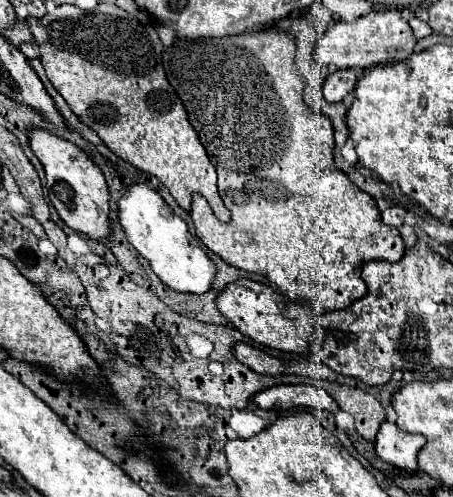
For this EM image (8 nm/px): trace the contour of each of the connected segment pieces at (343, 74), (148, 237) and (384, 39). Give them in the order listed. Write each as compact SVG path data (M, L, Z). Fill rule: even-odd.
M335 70L327 76L323 92L327 102L341 102L357 84L357 74L353 70Z
M133 182L125 188L117 202L117 222L125 232L127 242L139 252L141 258L151 264L153 272L161 278L163 284L177 292L191 294L203 294L209 290L215 276L213 262L197 246L195 238L187 230L187 224L177 214L173 214L161 194L147 182Z
M383 10L369 12L353 22L337 22L331 24L329 30L319 38L317 54L325 66L335 68L353 68L357 72L367 70L369 66L389 62L389 60L405 60L413 54L415 36L409 22L403 18L399 10Z

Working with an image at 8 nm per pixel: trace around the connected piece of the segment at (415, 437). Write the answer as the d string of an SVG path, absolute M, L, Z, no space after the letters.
M383 422L377 432L375 450L377 456L401 470L417 470L417 454L425 446L421 434L411 434L401 430L395 422Z

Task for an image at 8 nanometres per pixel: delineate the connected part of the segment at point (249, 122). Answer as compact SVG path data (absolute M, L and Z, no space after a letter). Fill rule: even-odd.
M275 26L257 30L257 32L249 32L249 34L239 34L239 36L225 36L225 38L199 38L199 40L179 40L173 46L165 48L163 52L163 68L167 72L167 80L169 84L175 86L177 96L183 100L183 106L189 114L189 122L193 124L193 128L199 132L199 140L205 146L211 162L215 164L217 176L219 176L219 194L225 202L225 206L231 210L231 222L219 222L211 210L211 206L207 206L205 198L199 194L193 194L193 204L191 204L191 218L195 224L195 234L197 238L217 256L221 256L227 264L241 268L245 272L251 274L263 274L267 276L273 284L277 284L277 288L289 298L289 300L313 300L313 302L321 302L323 310L343 310L347 306L351 306L355 300L359 300L365 292L367 286L361 278L361 266L367 260L389 260L389 262L397 262L403 252L405 252L405 244L403 238L399 234L397 228L387 226L381 220L381 212L375 204L375 200L359 190L343 170L339 170L333 162L333 126L331 120L325 114L319 114L315 110L311 110L305 102L303 102L303 88L305 88L305 76L297 66L297 44L293 40L293 36L289 36L291 32L279 30Z

